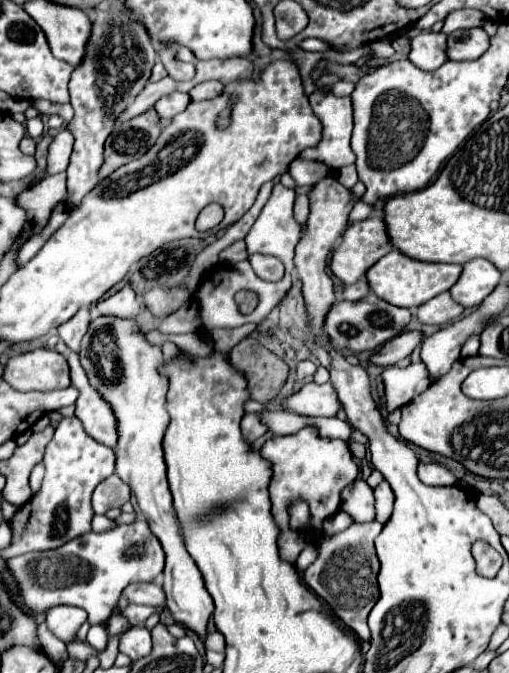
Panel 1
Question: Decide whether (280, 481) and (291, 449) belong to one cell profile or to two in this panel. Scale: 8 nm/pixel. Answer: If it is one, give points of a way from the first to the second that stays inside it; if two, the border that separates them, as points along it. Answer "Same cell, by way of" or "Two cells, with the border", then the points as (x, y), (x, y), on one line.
Same cell, by way of (287, 466)

